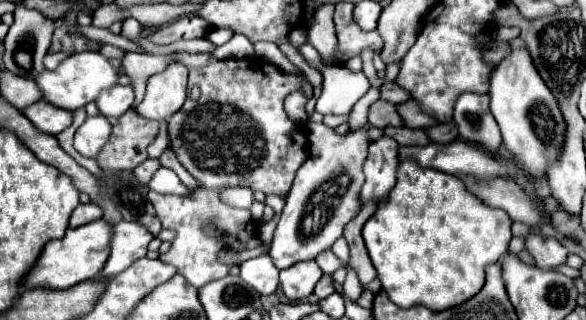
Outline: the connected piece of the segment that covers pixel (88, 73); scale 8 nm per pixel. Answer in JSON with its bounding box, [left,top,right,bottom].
[36,52,118,112]

